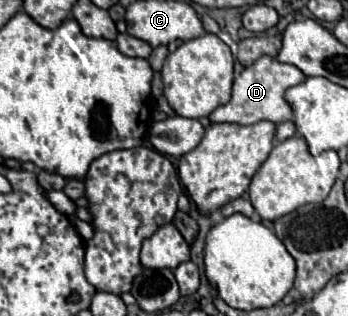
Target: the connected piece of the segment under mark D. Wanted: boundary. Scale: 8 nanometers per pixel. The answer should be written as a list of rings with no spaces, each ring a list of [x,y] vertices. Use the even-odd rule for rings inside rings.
[[[261,56],[255,64],[247,66],[233,82],[233,98],[215,108],[209,114],[211,122],[237,122],[237,124],[255,124],[261,120],[269,120],[269,122],[285,122],[293,118],[293,110],[291,104],[285,100],[285,90],[305,82],[307,76],[293,64],[283,64],[273,56]]]

